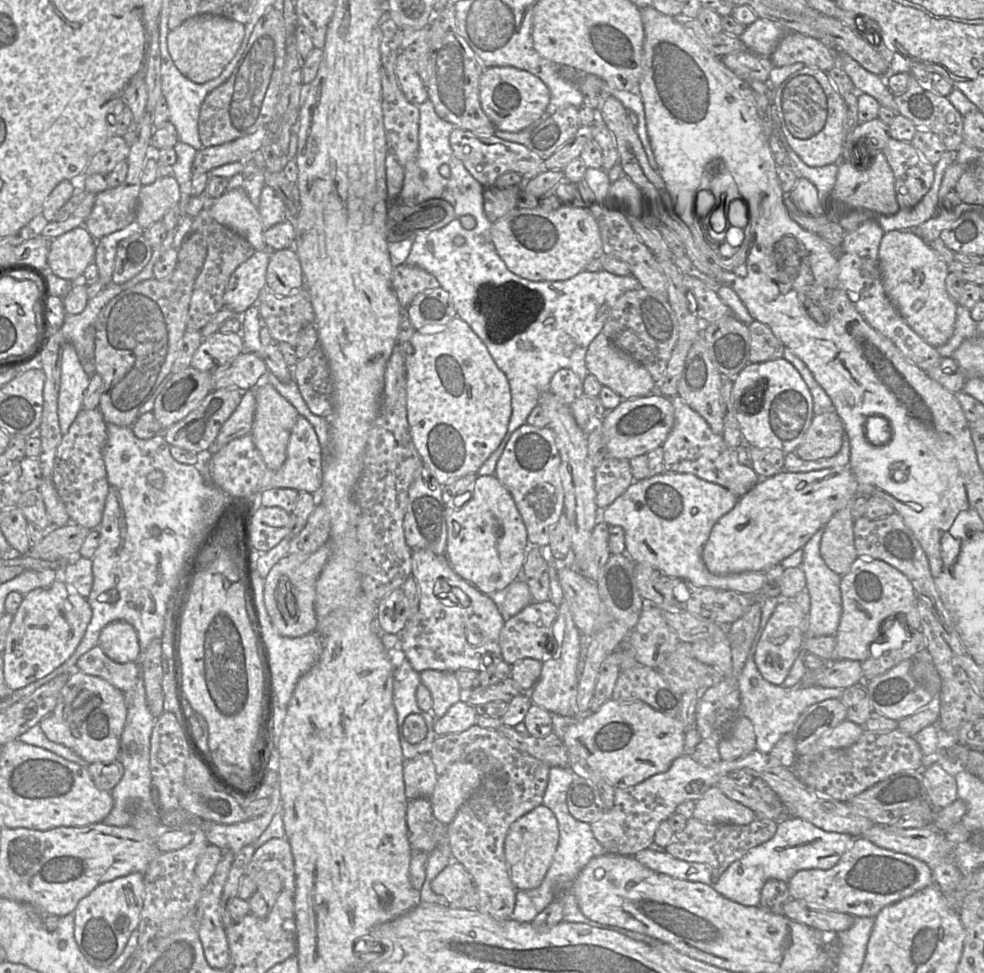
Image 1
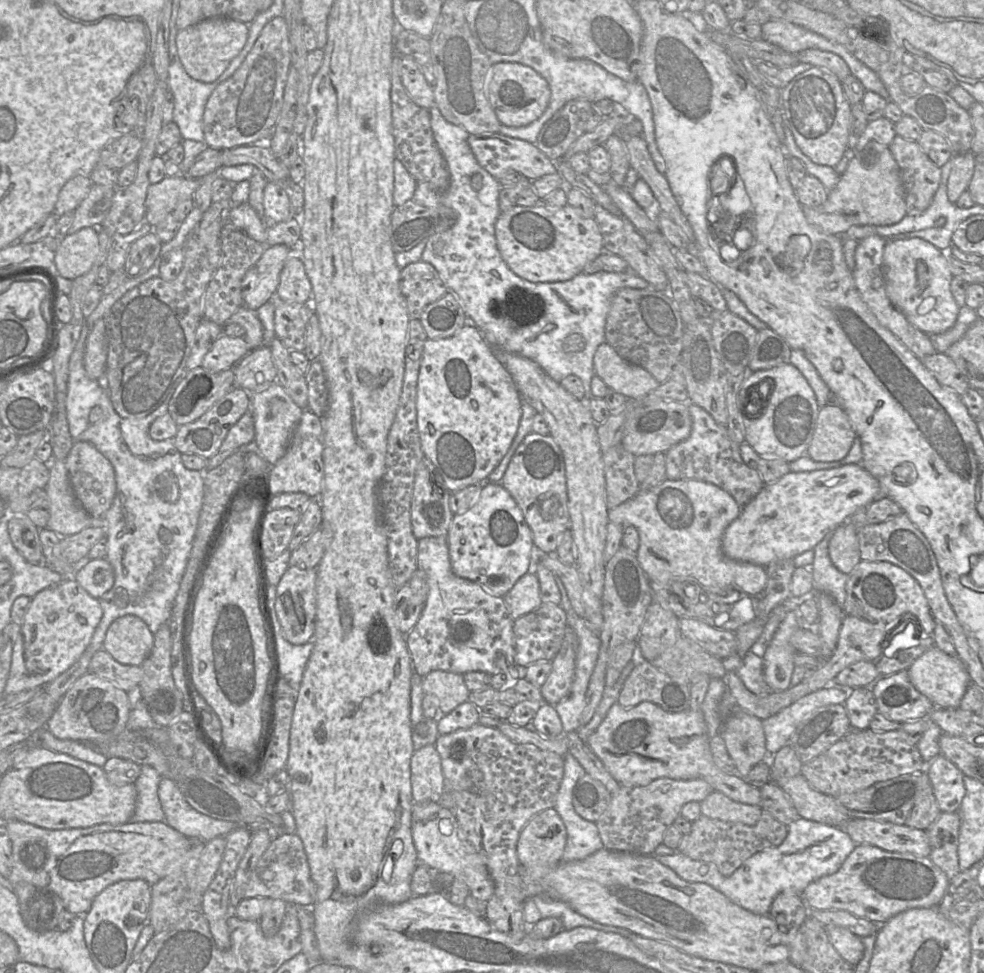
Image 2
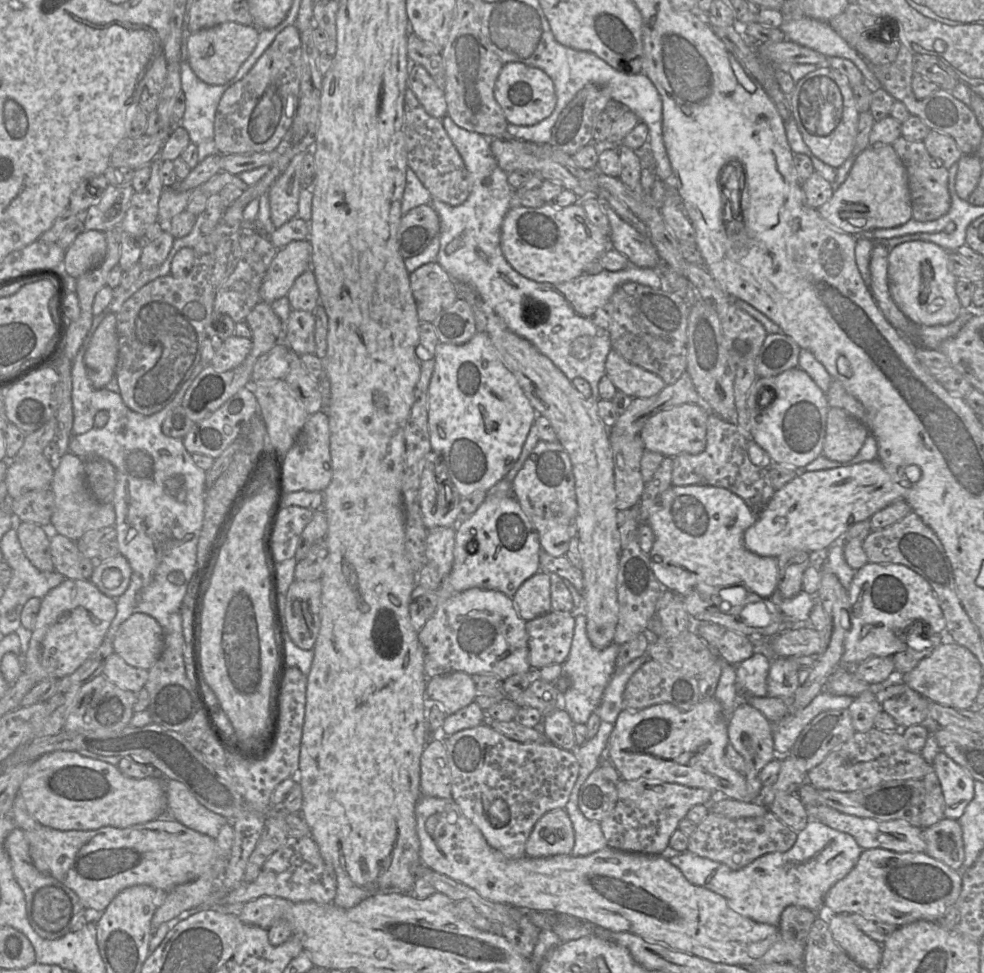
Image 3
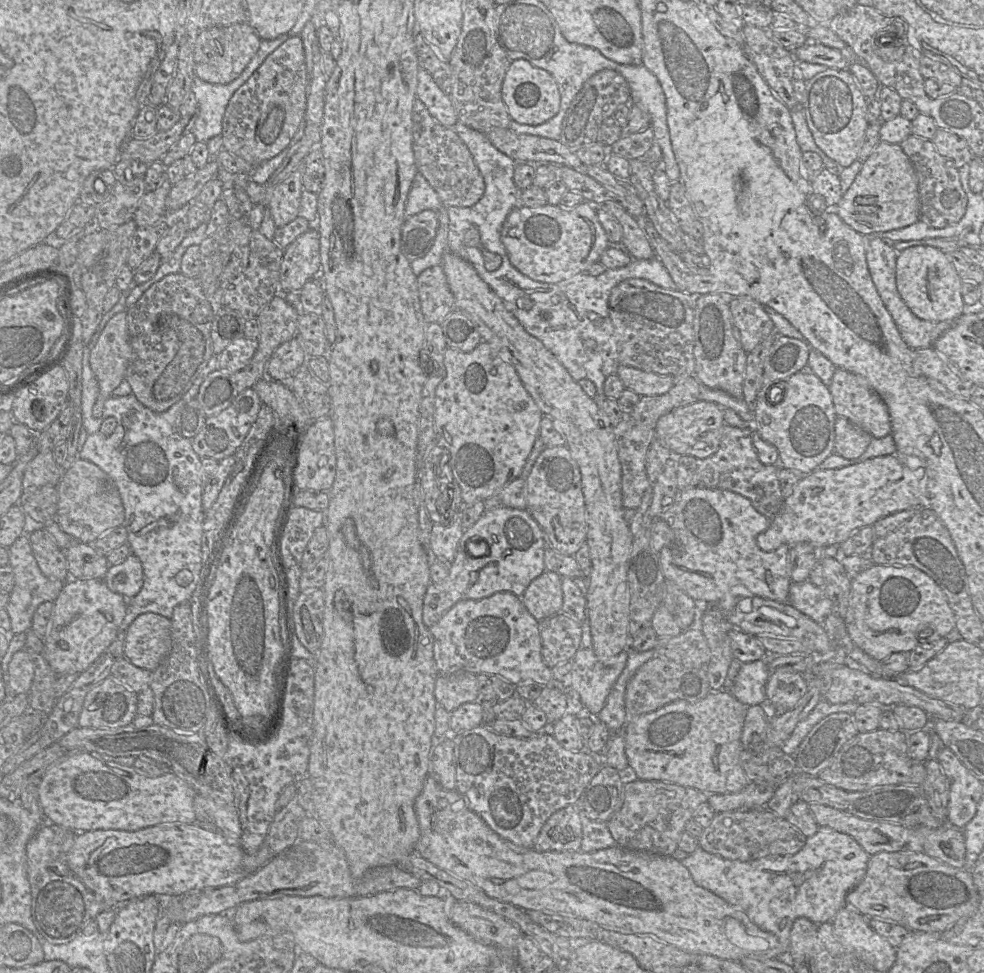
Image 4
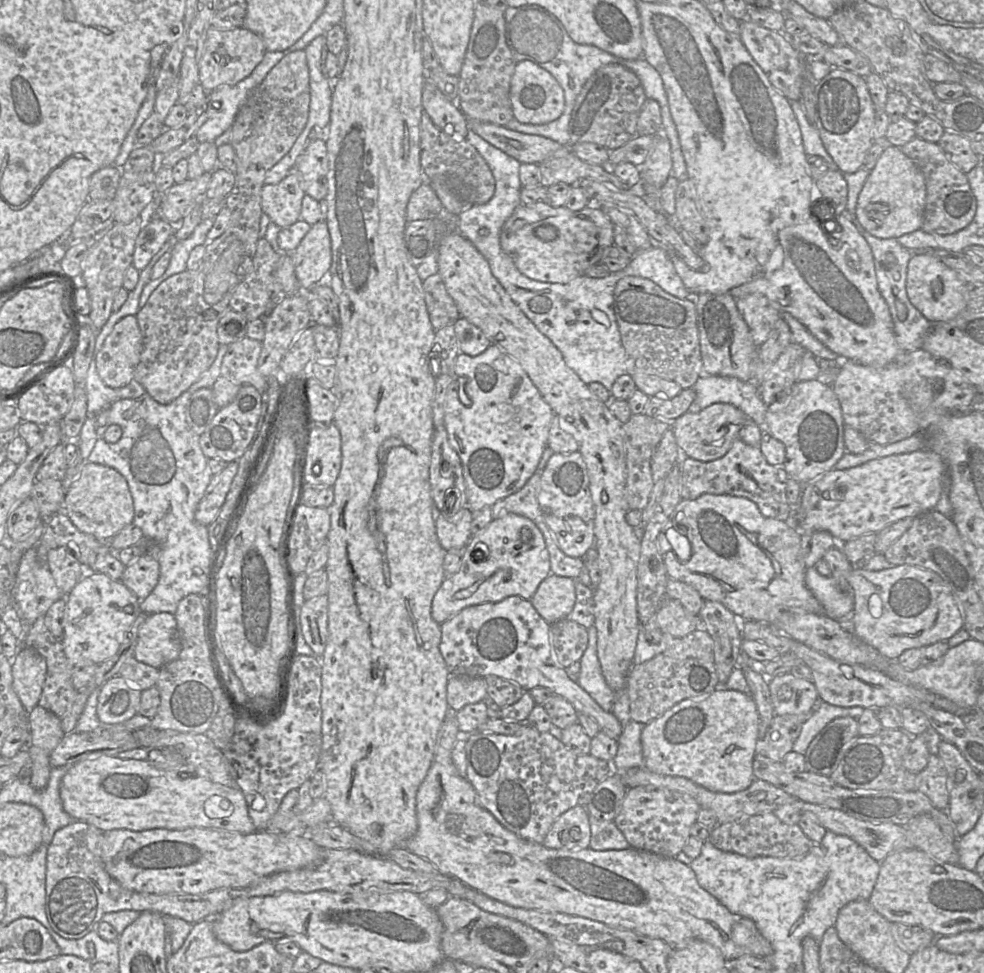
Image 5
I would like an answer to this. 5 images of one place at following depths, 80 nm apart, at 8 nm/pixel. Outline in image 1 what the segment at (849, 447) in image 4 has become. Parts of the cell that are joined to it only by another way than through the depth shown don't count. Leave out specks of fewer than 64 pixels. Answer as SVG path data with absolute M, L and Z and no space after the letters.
M835 411L814 415L794 453L804 460L818 460L836 455L842 448L844 425Z

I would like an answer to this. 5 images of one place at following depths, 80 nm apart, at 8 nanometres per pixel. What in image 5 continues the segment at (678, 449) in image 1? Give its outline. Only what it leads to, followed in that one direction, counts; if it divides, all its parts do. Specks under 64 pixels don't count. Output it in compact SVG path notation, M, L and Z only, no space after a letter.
M737 438L721 458L702 462L684 457L680 462L680 496L694 500L703 494L726 494L747 498L754 502L765 517L786 522L792 506L786 498L789 476L783 467L769 464L758 447L750 446Z

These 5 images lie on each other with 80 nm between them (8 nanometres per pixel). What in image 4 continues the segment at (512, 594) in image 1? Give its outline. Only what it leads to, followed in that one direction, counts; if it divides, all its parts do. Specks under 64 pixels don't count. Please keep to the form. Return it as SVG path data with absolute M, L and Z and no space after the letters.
M544 571L529 584L521 599L539 622L560 613L563 604L562 577L555 572Z

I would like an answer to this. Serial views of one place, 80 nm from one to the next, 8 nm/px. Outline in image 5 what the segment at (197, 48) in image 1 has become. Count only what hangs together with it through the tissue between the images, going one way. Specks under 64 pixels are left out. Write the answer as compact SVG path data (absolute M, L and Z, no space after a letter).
M211 26L207 31L199 62L199 80L206 91L212 91L224 84L234 85L252 73L266 51L262 39L243 26L231 29Z

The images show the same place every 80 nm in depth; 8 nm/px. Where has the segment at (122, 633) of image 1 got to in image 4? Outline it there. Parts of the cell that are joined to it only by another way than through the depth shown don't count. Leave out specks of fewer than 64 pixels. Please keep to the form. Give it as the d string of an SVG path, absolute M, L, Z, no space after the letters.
M144 613L127 629L124 656L135 666L154 671L168 655L171 644L170 618Z

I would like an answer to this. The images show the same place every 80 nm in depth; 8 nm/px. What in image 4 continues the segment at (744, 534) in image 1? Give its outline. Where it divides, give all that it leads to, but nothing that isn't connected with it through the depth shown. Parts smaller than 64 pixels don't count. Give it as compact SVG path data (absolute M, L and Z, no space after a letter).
M898 454L871 458L861 463L848 466L848 467L843 467L843 468L827 469L827 470L817 469L809 474L806 474L795 485L792 494L789 497L784 499L783 506L782 506L780 513L773 519L770 519L771 523L770 523L770 526L767 528L767 530L760 533L756 537L756 543L758 547L764 552L775 551L782 545L788 545L791 547L797 543L802 543L802 542L813 543L821 547L839 547L839 545L842 542L847 540L852 534L854 534L856 531L858 531L862 527L872 526L876 521L878 521L879 519L889 514L892 514L892 513L895 513L901 510L905 510L910 507L919 507L919 506L925 505L925 496L926 496L926 474L925 474L924 466L921 466L917 468L916 470L912 470L909 467L907 467L904 463L901 462L900 455Z

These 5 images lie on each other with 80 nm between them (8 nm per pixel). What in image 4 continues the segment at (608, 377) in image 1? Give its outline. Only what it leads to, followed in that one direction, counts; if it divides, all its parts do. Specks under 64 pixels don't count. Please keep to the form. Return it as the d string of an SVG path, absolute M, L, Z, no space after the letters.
M620 365L616 375L621 379L626 389L632 390L640 397L665 394L674 385L669 377L628 366Z

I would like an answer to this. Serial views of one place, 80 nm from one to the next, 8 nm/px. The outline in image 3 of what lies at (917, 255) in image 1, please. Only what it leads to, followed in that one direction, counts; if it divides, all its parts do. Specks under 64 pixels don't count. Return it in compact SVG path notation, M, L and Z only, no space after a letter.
M907 241L890 249L887 278L890 295L897 308L915 326L947 325L962 310L955 291L957 278L950 270L949 252L927 241Z

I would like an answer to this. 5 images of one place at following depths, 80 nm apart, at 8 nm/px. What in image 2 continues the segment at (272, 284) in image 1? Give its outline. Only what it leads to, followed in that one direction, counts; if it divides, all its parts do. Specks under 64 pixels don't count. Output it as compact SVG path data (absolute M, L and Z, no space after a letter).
M294 253L285 261L275 297L285 302L310 304L311 296L312 287L303 261Z

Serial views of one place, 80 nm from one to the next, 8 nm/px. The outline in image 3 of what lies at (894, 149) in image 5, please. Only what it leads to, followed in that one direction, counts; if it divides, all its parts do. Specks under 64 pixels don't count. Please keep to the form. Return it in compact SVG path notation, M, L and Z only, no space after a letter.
M873 144L855 159L845 181L817 211L836 229L853 234L879 228L893 228L912 218L908 175L891 144Z

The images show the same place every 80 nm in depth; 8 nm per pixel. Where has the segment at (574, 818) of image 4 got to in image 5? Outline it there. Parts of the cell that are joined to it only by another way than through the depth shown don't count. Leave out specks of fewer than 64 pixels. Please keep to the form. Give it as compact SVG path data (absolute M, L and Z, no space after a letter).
M575 806L555 820L541 844L549 849L582 850L589 848L590 838L589 813L583 806Z

